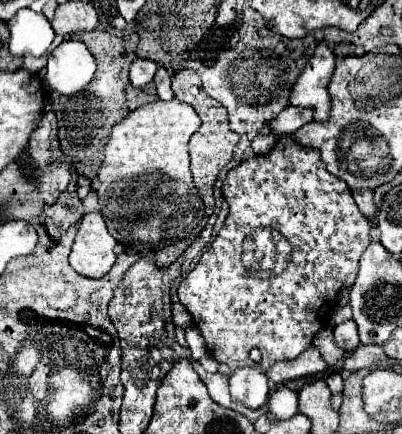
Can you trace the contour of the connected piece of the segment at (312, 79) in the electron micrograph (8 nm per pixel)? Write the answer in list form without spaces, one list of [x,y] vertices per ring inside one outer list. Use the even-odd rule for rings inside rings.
[[[320,42],[314,58],[310,58],[310,62],[306,64],[306,70],[300,74],[294,86],[294,94],[290,96],[292,106],[314,108],[314,120],[320,122],[330,116],[332,98],[328,94],[328,84],[334,74],[334,62],[334,52],[324,42]]]

